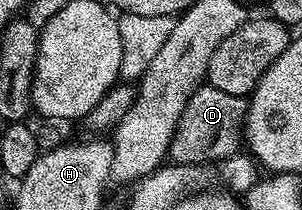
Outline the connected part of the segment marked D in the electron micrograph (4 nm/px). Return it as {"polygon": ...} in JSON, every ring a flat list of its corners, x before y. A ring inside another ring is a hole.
{"polygon":[[202,83,189,98,171,139,169,160,173,164,206,165,236,155,245,132,248,101,237,94,225,94,209,83]]}

